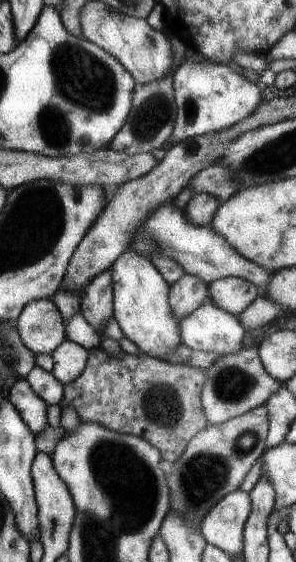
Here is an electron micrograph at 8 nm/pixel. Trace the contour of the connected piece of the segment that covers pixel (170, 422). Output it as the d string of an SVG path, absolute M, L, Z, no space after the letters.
M100 346L92 347L88 350L87 365L83 370L83 373L80 376L77 376L72 382L62 384L64 391L62 402L67 404L69 408L73 408L83 423L98 423L99 425L102 425L103 428L112 432L117 432L118 434L142 437L162 455L162 460L175 463L179 459L179 456L185 451L189 440L191 440L191 438L195 436L195 434L198 434L203 428L209 426L202 408L202 389L204 381L203 370L193 369L187 365L175 365L166 361L160 361L155 357L143 353L141 355L129 355L128 353L121 352L119 357L110 358Z

